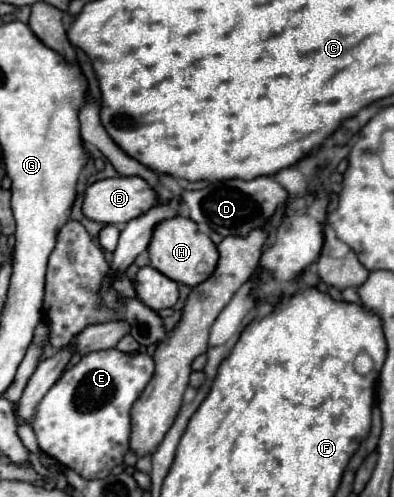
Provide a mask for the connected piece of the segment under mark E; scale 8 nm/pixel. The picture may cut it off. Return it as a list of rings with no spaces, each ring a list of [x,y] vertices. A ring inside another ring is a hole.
[[[117,348],[85,354],[77,366],[71,366],[67,372],[63,372],[63,376],[49,388],[49,392],[35,408],[35,418],[31,426],[37,434],[39,448],[53,456],[65,468],[71,468],[77,474],[81,474],[85,480],[105,478],[115,466],[123,464],[123,456],[129,450],[131,434],[129,413],[151,376],[153,358],[149,354],[125,354]]]

